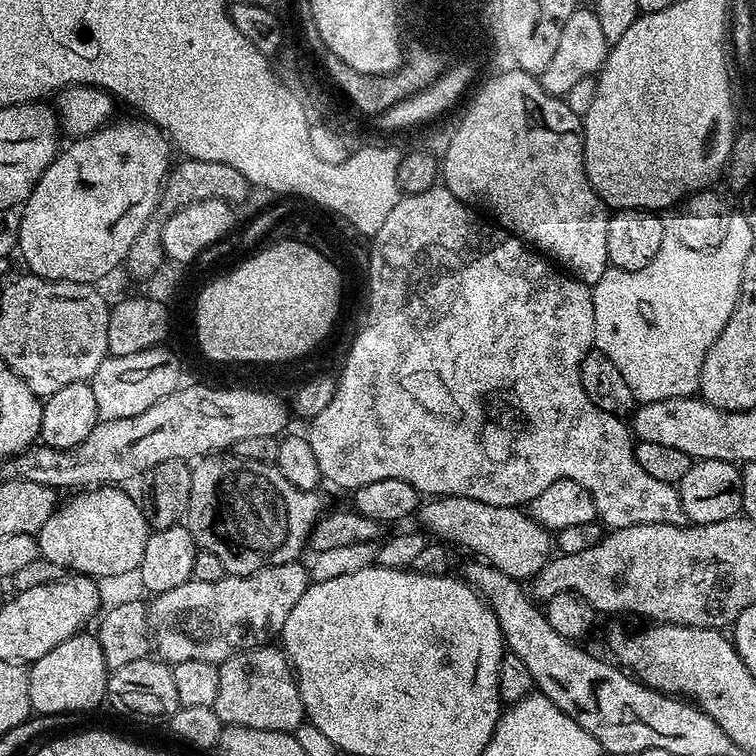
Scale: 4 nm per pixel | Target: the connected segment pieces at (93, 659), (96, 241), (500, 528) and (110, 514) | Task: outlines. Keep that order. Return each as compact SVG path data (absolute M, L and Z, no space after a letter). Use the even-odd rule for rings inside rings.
M77 634L66 638L66 642L58 642L58 646L54 646L54 650L42 654L42 658L31 661L28 668L28 681L30 682L30 702L33 713L39 714L43 708L56 708L61 714L84 712L87 708L94 707L100 699L105 699L110 669L102 654L99 639L95 635L84 635Z
M135 118L136 120L124 120L121 124L109 122L97 132L91 132L88 136L81 136L71 141L72 145L68 149L61 151L53 160L52 165L42 174L42 178L34 186L34 190L28 195L27 200L22 205L20 212L20 246L18 256L28 263L27 271L33 276L40 276L44 280L65 280L67 284L91 284L95 285L96 280L103 276L108 276L116 267L123 265L128 259L130 246L134 246L134 238L142 234L142 230L153 219L152 215L157 215L158 205L160 203L160 193L164 187L164 178L170 171L168 164L168 148L170 141L161 129L155 124L144 118Z
M437 496L421 503L419 516L419 527L425 533L433 532L436 535L433 537L441 541L477 552L481 561L493 564L502 574L521 582L531 581L554 552L553 533L520 508L490 506L461 496Z
M97 486L77 491L68 501L61 503L56 511L46 518L40 527L38 539L40 555L43 559L62 565L66 570L93 578L100 576L124 576L127 572L135 573L142 562L142 554L146 554L146 542L150 535L150 527L144 516L144 509L134 495L127 496L120 486Z

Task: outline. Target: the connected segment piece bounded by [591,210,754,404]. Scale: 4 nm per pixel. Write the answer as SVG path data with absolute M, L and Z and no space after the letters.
M737 210L728 241L720 252L716 252L716 256L696 256L696 252L680 248L676 238L664 238L650 266L642 266L642 270L622 270L610 266L606 274L591 285L595 351L614 362L640 404L699 393L702 364L706 362L706 354L714 346L718 334L722 334L726 322L730 322L730 314L734 314L742 286L742 270L746 266L746 258L754 251L748 244L749 231L750 222L743 211Z

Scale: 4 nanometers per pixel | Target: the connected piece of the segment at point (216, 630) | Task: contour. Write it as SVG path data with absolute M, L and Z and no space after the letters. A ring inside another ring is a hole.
M279 564L249 576L225 574L218 582L191 579L174 590L153 595L146 615L155 655L169 665L193 660L219 666L241 649L267 645L271 636L283 633L290 610L306 594L310 572L302 565Z

